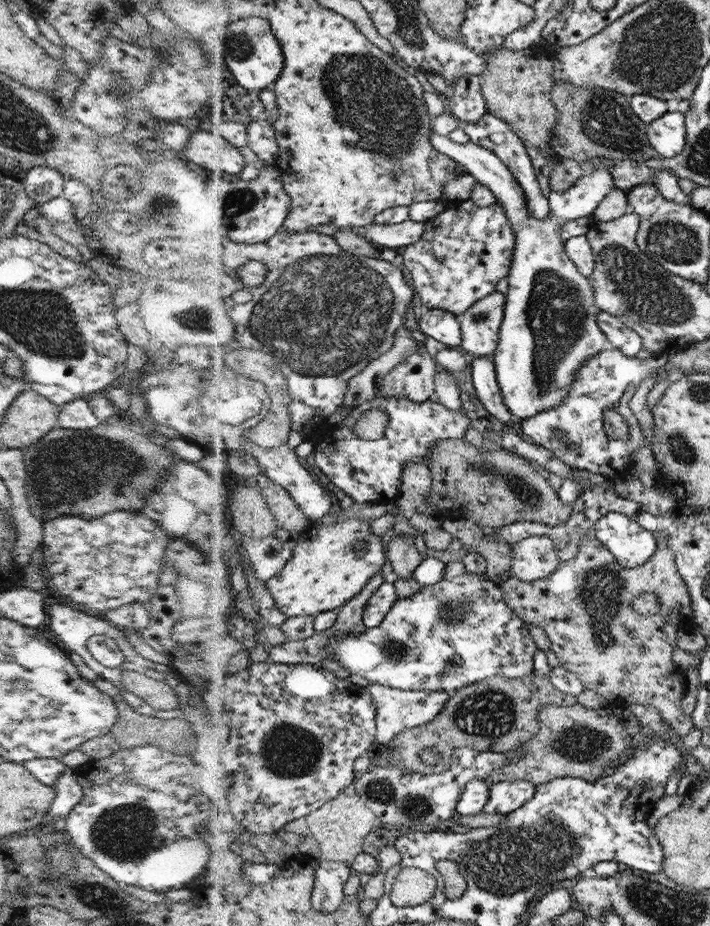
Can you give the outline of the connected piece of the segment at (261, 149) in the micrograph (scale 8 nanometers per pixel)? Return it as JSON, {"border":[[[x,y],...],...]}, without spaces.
{"border":[[[264,117],[249,124],[249,145],[262,160],[271,164],[275,164],[281,155],[277,130],[274,124]]]}

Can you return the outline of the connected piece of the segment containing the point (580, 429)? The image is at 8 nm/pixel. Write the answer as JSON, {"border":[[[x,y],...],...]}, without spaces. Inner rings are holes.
{"border":[[[609,345],[588,361],[584,361],[584,368],[576,372],[569,396],[561,404],[520,422],[524,436],[528,435],[532,439],[531,443],[551,450],[558,460],[572,469],[595,472],[607,478],[630,474],[631,454],[642,447],[643,432],[629,407],[629,400],[642,381],[656,373],[660,367],[668,366],[667,358],[668,355],[652,355],[647,360],[640,360]],[[604,412],[619,412],[627,420],[630,430],[628,441],[612,440],[606,435],[603,426]],[[554,431],[566,433],[568,444],[578,449],[568,449],[568,444],[556,443],[556,438],[552,438]]]}

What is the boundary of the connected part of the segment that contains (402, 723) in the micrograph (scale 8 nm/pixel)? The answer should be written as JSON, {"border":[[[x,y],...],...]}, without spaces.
{"border":[[[371,684],[367,689],[375,696],[379,706],[379,731],[377,742],[390,744],[397,736],[408,729],[413,729],[432,722],[445,710],[448,701],[454,696],[454,692],[443,690],[432,692],[431,690],[402,690],[383,684]]]}

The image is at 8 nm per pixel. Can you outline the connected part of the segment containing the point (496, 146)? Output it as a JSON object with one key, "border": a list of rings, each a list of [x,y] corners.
{"border":[[[486,114],[472,124],[463,124],[462,129],[468,134],[474,144],[494,153],[508,167],[508,170],[522,185],[524,204],[527,204],[531,215],[538,220],[547,219],[548,200],[540,192],[540,186],[538,186],[536,174],[534,174],[534,166],[530,162],[530,156],[528,156],[528,152],[524,148],[523,141],[520,140],[519,133],[508,124],[508,121],[494,115]]]}

